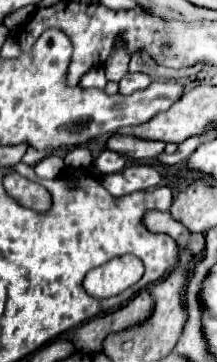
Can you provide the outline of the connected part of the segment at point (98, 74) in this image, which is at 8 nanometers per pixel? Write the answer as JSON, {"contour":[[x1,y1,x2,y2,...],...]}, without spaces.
{"contour":[[91,68,79,82,83,88,105,88,105,72,103,68]]}

